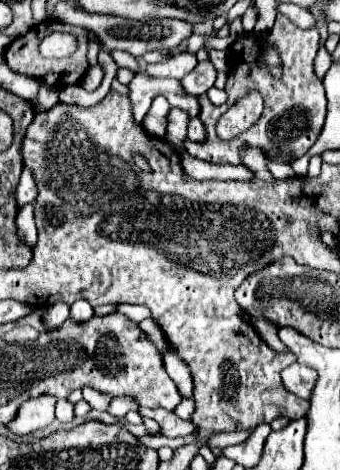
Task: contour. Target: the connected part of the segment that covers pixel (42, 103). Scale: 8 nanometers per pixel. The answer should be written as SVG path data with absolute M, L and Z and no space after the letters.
M41 83L37 98L32 105L37 112L45 111L58 103L59 89L45 83Z

